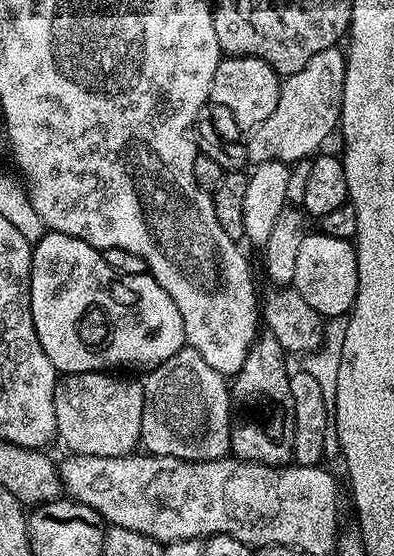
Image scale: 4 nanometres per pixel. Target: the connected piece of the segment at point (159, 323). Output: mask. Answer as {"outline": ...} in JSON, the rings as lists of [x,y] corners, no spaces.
{"outline":[[[48,230],[34,244],[30,306],[38,342],[42,342],[46,358],[50,358],[60,374],[128,370],[124,368],[151,370],[186,347],[182,314],[178,314],[174,298],[162,290],[151,274],[143,272],[124,276],[109,266],[101,249],[70,234]]]}

